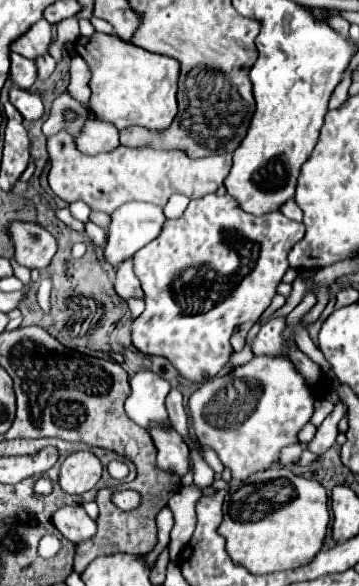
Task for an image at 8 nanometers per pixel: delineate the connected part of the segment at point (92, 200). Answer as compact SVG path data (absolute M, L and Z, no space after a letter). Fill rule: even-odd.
M66 131L52 135L48 139L50 155L50 189L66 203L84 201L94 211L114 213L118 207L130 201L146 201L164 207L170 195L182 193L188 199L200 199L208 193L216 193L224 177L232 167L232 153L218 151L210 157L192 159L180 149L154 149L154 147L116 147L108 153L98 153L94 157L82 155L74 147L72 135Z

